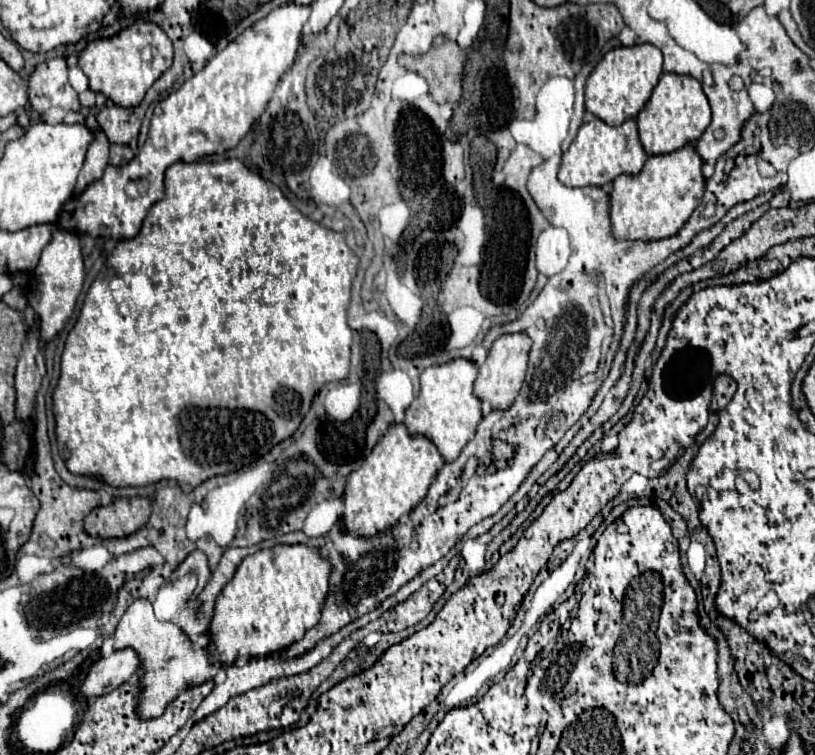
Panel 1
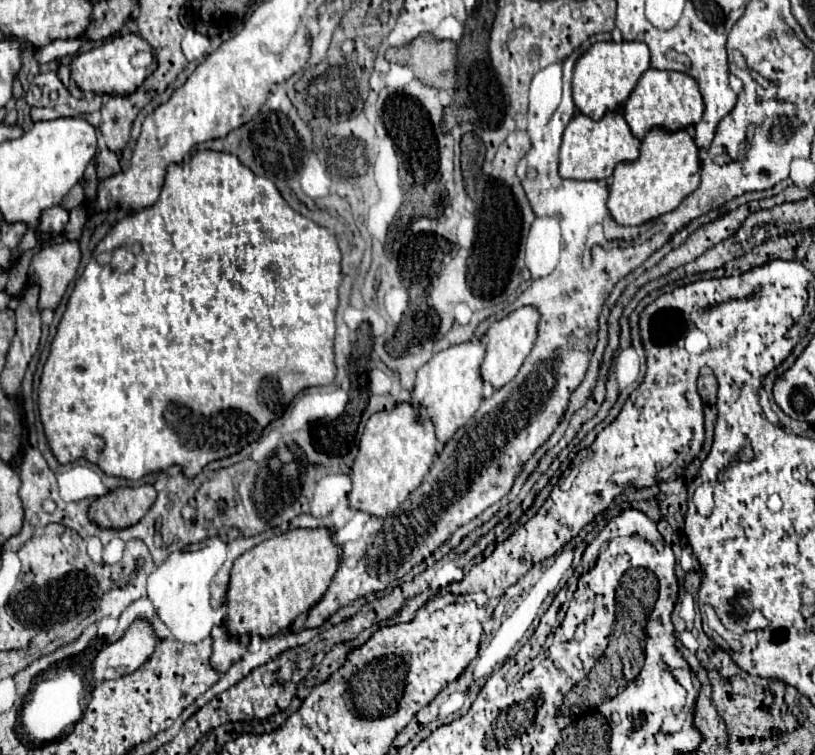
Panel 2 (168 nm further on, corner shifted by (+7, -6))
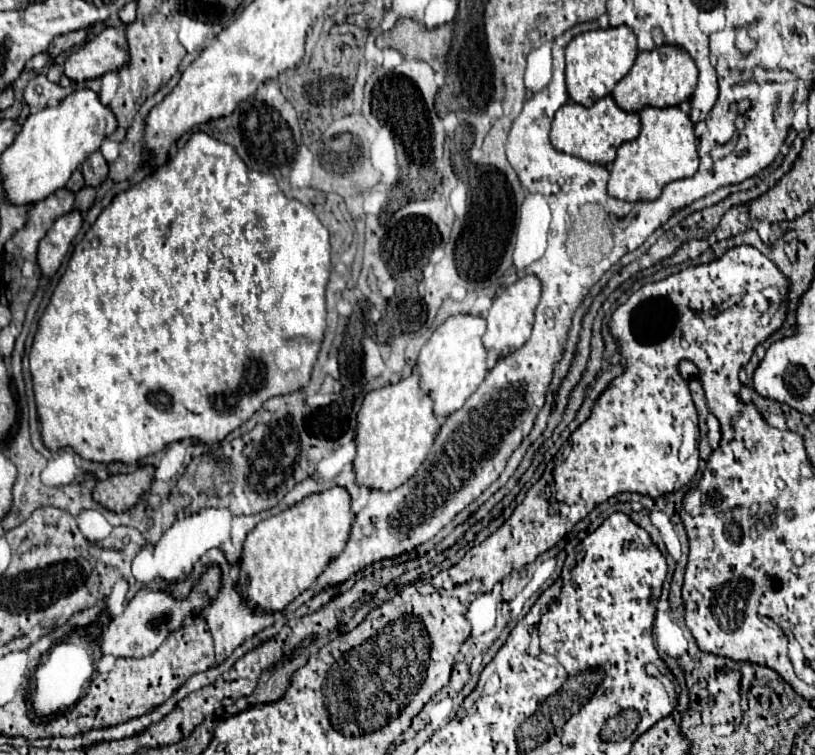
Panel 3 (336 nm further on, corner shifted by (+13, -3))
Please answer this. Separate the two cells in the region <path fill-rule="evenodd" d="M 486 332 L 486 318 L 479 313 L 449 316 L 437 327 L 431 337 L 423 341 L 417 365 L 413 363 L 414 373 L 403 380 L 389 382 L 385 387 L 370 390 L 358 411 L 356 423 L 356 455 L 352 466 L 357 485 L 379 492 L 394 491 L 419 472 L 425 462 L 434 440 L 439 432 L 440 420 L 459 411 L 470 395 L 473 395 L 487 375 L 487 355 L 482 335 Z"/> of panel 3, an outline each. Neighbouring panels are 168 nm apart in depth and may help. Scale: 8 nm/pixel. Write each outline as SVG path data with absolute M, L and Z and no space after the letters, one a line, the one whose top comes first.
M479 313L449 316L437 327L431 337L423 341L414 373L418 375L420 389L428 393L433 402L433 413L442 420L459 411L473 395L487 375L487 355L482 335L486 332L486 318Z
M413 373L406 379L394 382L395 385L389 382L385 387L370 390L364 397L356 420L357 454L352 461L355 479L357 485L379 492L394 491L419 472L420 465L433 449L435 437L440 430L440 420L433 413L433 402L428 393L420 389L418 375Z

